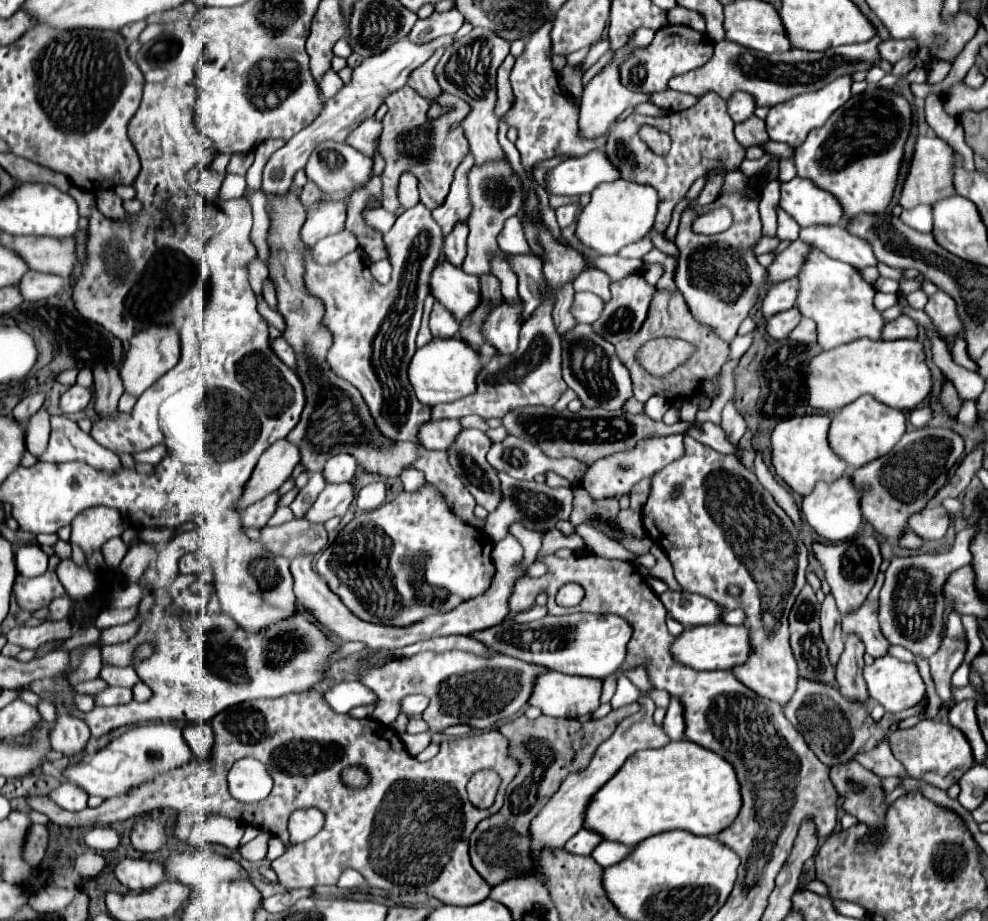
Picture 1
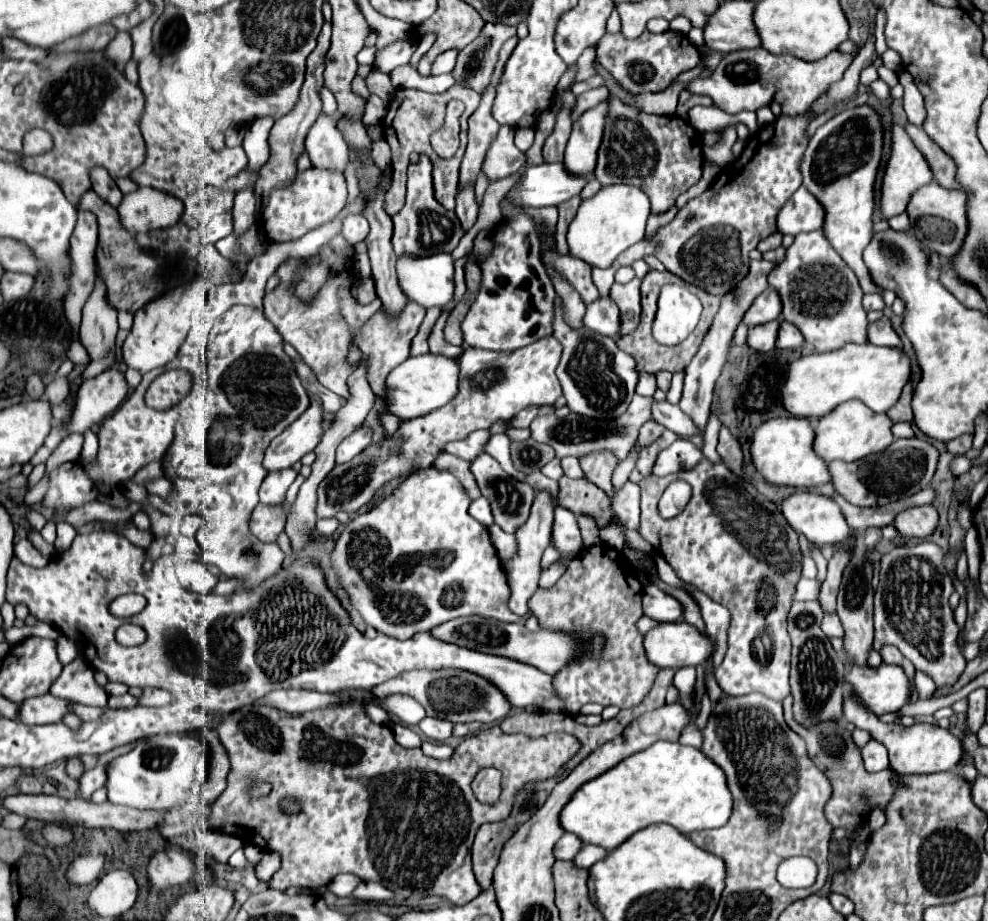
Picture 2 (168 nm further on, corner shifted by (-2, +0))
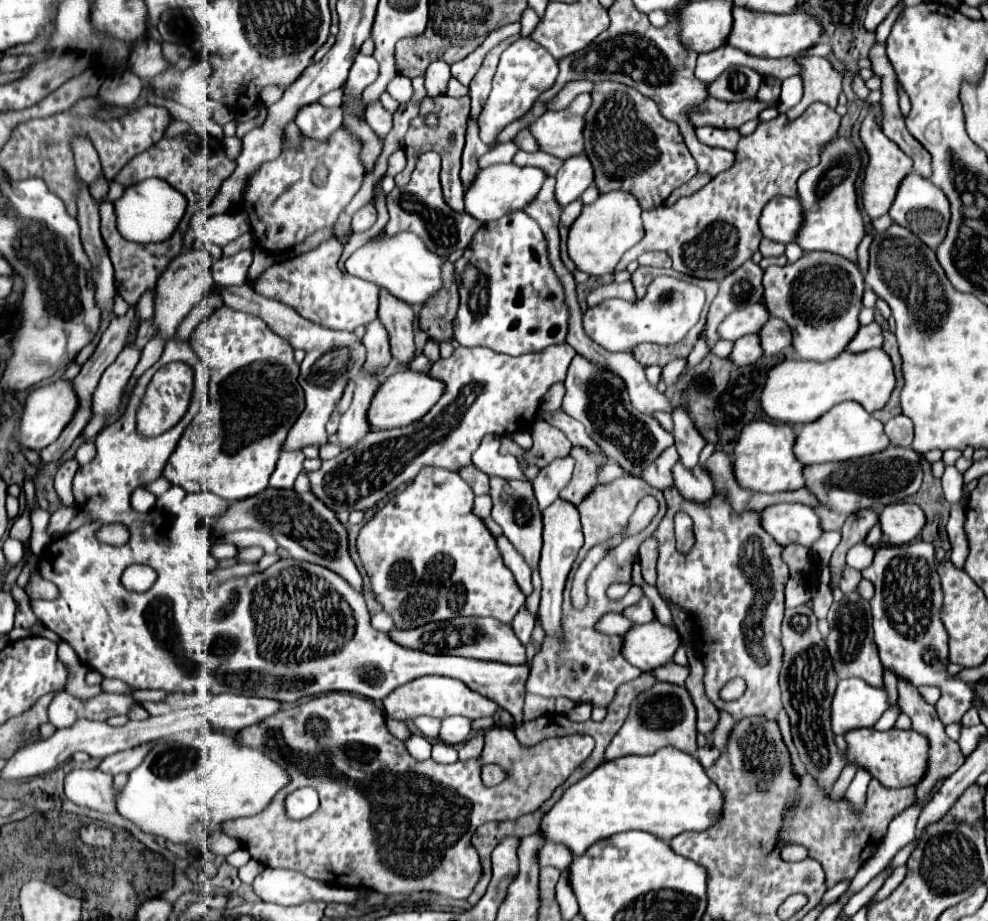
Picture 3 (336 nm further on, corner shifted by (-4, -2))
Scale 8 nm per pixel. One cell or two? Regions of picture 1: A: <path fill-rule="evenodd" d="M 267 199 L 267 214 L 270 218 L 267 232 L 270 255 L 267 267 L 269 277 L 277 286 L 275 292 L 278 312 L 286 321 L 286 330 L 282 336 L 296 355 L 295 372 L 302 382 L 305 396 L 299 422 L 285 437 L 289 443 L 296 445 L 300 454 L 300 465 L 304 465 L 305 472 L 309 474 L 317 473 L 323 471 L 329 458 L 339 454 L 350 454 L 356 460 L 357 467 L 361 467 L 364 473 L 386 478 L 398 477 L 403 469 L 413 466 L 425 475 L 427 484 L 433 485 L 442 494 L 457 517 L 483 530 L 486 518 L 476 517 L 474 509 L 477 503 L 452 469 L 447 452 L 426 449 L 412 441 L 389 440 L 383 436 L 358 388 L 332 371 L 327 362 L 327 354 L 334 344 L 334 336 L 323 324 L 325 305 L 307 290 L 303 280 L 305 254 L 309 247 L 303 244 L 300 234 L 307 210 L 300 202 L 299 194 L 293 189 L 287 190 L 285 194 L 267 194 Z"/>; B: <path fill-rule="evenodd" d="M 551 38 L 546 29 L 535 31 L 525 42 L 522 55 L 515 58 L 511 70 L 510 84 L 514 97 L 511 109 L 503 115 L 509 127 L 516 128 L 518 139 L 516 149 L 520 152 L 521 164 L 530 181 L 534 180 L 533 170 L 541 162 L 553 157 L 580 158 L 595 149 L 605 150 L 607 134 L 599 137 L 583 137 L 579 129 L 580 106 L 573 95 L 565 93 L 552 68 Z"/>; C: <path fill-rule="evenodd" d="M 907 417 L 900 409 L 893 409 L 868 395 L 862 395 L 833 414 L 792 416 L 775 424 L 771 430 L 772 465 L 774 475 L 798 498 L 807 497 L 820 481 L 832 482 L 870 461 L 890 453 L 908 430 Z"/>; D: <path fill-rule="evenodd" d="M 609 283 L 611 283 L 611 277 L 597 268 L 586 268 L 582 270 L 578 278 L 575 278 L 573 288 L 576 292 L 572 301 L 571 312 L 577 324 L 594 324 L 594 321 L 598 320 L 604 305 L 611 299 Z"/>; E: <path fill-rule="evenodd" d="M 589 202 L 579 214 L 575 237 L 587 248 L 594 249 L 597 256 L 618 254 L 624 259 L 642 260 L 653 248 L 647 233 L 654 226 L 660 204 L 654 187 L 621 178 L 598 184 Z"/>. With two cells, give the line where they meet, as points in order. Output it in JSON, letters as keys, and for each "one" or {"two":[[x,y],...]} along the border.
{"A":"one","B":"one","C":{"two":[[830,415],[830,424],[827,432],[829,446],[846,463],[849,470]]},"D":{"two":[[576,291],[594,292],[605,303]]},"E":{"two":[[646,236],[644,235],[636,242],[627,244],[617,253]]}}

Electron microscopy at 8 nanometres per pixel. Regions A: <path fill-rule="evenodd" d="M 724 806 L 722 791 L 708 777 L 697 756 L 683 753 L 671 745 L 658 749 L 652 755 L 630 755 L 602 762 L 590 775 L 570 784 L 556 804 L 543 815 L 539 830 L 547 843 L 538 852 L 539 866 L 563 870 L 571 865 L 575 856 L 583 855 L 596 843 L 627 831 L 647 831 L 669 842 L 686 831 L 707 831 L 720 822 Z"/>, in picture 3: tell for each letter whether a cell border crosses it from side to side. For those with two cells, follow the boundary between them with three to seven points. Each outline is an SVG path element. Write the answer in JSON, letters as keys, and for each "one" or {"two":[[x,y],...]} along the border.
{"A":{"two":[[547,841],[561,842],[575,855]]}}

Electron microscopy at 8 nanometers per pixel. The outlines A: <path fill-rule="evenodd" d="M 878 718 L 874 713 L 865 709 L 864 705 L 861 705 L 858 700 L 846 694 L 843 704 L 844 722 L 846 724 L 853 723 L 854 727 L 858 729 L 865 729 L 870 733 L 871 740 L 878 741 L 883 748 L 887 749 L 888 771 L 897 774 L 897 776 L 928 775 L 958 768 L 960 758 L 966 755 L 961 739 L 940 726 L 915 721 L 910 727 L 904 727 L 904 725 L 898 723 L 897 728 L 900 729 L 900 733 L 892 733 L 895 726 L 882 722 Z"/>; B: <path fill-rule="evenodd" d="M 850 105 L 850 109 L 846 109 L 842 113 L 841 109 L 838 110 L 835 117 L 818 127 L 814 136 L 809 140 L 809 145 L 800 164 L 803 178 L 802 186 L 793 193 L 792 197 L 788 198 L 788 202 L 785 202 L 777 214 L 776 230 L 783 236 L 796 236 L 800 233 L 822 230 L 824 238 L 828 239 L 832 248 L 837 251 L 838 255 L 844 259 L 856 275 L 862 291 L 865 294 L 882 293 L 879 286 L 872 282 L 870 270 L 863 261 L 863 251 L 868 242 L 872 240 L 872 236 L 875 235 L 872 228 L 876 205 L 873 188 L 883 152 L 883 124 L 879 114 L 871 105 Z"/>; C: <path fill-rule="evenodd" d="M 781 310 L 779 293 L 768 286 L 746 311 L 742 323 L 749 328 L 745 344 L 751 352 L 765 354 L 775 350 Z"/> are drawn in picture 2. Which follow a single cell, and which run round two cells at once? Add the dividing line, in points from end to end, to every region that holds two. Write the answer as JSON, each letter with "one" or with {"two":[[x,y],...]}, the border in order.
{"A":"one","B":{"two":[[802,186],[823,208],[821,229]]},"C":{"two":[[779,319],[769,320],[749,328]]}}

